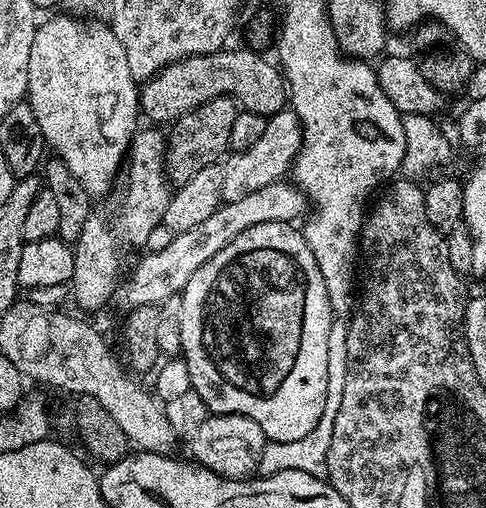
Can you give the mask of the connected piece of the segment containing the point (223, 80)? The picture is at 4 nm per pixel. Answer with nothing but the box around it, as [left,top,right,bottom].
[140,47,287,125]

